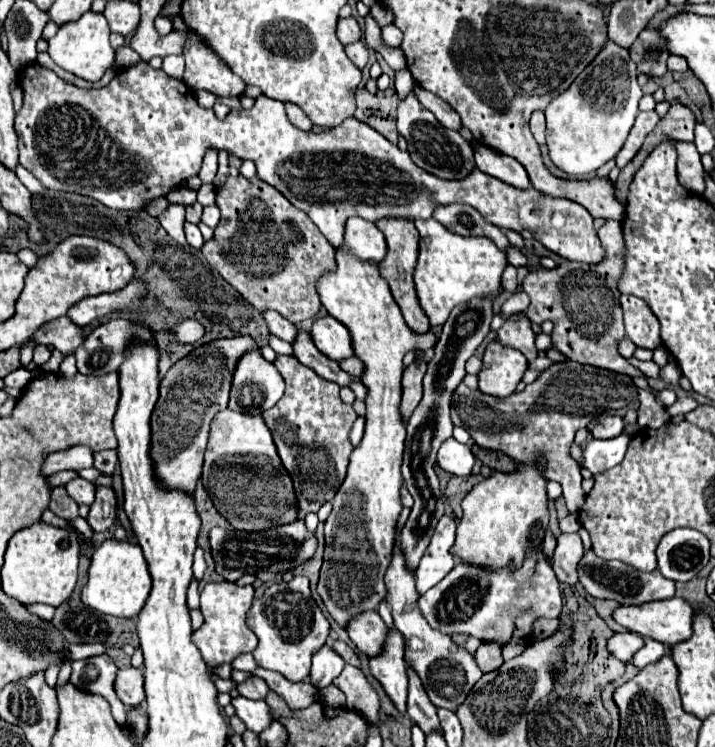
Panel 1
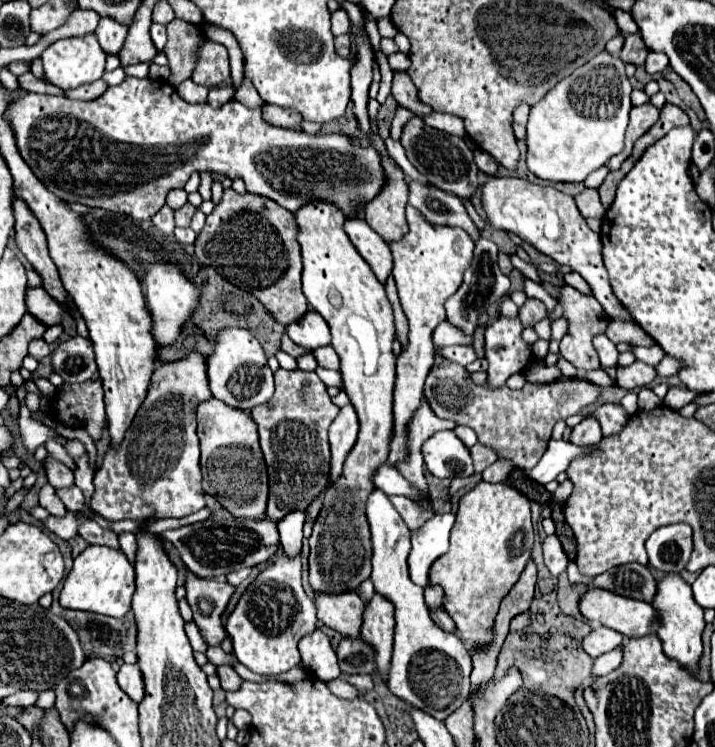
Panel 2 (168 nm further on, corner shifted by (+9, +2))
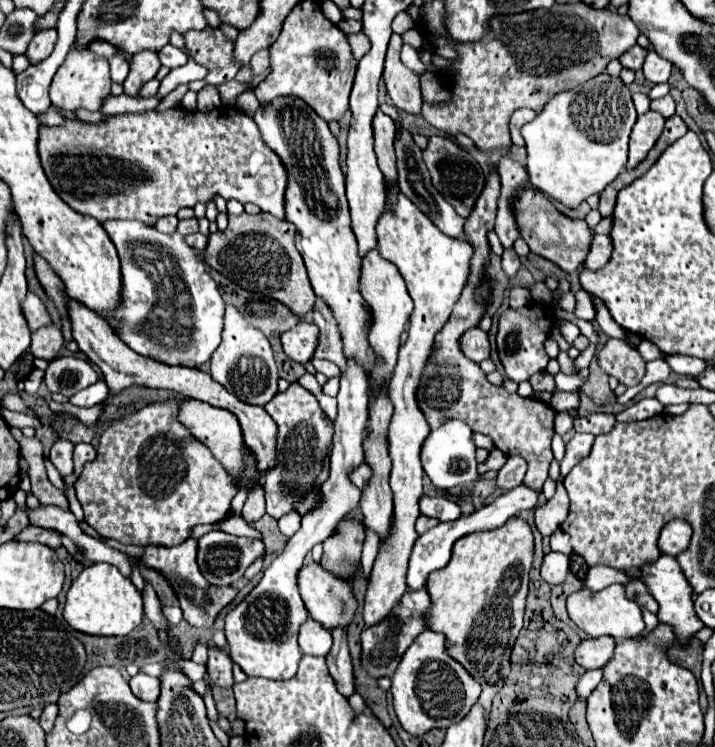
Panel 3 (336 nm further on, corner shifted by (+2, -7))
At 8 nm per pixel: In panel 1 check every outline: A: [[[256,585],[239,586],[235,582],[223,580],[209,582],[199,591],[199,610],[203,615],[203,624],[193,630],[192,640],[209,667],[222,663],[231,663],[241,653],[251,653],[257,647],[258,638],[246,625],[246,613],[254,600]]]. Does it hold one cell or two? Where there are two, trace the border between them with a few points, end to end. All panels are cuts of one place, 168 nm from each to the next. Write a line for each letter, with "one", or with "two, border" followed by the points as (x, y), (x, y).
A: one

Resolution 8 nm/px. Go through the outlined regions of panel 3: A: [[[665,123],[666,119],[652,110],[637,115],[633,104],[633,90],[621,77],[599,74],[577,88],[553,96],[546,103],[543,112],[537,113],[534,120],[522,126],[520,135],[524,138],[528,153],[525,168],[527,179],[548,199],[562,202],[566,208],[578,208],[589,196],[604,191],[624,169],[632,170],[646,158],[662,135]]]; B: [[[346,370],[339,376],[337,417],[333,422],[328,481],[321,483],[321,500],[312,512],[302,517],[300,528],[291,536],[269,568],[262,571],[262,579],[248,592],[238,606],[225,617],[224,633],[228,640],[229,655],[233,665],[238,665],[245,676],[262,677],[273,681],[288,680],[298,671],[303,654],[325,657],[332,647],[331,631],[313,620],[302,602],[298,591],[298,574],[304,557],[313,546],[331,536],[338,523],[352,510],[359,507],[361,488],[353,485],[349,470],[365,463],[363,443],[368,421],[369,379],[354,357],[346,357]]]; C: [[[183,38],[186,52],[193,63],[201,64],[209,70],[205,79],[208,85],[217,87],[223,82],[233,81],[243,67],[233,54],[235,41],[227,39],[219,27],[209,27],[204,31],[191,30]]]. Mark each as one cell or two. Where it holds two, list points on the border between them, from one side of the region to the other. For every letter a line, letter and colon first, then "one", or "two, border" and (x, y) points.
A: two, border (637, 115), (628, 138), (627, 168)
B: two, border (308, 616), (297, 630), (298, 647), (303, 653)
C: one

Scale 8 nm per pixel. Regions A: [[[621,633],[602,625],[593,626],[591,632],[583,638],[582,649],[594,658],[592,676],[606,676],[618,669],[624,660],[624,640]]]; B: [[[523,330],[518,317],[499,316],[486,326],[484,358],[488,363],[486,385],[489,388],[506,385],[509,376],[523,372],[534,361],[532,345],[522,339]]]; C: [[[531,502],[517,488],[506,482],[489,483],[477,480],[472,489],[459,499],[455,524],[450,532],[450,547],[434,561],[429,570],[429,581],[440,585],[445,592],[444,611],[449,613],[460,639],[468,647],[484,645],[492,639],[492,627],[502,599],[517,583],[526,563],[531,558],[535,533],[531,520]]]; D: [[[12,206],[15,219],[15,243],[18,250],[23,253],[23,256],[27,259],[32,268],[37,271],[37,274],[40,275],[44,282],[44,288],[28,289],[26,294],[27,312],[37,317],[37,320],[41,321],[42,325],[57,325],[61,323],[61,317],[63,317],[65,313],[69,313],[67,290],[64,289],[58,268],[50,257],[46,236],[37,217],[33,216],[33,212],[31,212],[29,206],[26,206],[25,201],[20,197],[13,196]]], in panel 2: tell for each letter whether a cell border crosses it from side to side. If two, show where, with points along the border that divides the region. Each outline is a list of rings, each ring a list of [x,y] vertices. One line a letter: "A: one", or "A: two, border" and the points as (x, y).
A: two, border (621, 646), (617, 646), (594, 658)
B: one
C: one
D: two, border (44, 287), (51, 296), (68, 306)

